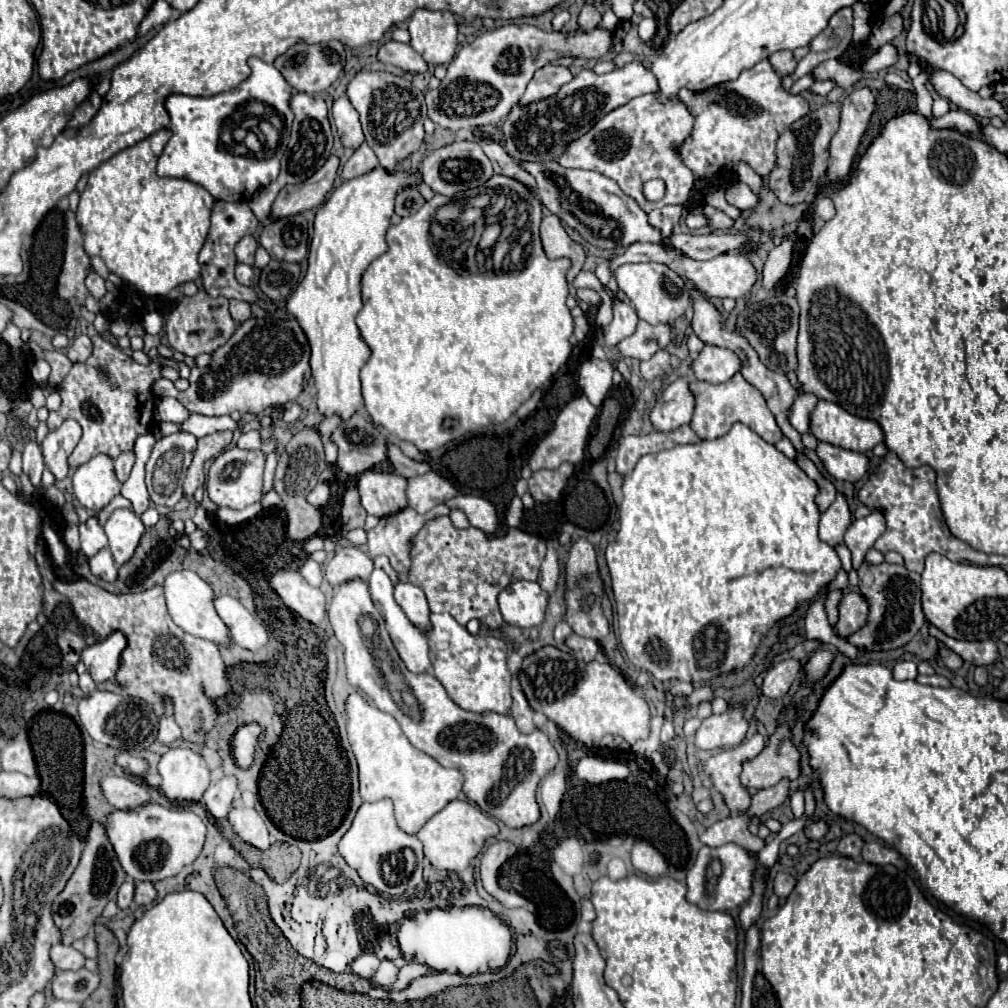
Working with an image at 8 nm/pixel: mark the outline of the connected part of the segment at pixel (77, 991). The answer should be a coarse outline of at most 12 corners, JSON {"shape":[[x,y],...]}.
{"shape":[[81,968],[59,972],[53,994],[85,1002],[99,986],[99,976]]}

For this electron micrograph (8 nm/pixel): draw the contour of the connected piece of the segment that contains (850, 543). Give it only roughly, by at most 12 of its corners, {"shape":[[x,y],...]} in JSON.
{"shape":[[879,512],[853,520],[845,544],[859,568],[869,548],[885,532]]}

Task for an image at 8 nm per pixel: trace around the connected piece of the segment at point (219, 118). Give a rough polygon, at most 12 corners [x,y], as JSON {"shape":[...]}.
{"shape":[[259,58],[209,98],[171,94],[157,174],[249,202],[279,176],[267,146],[243,144],[245,104],[291,130],[293,90]]}

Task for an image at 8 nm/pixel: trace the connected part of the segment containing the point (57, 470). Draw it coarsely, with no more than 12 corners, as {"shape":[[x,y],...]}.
{"shape":[[65,420],[41,444],[45,464],[57,480],[69,472],[67,458],[81,426]]}

